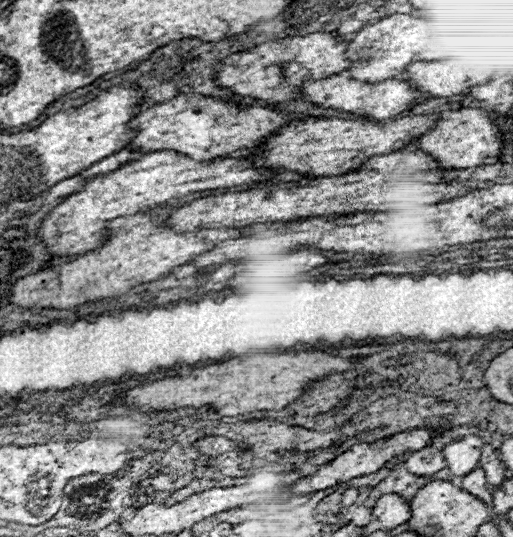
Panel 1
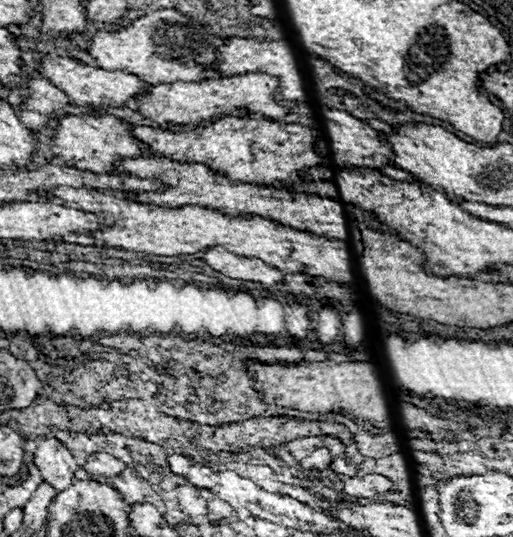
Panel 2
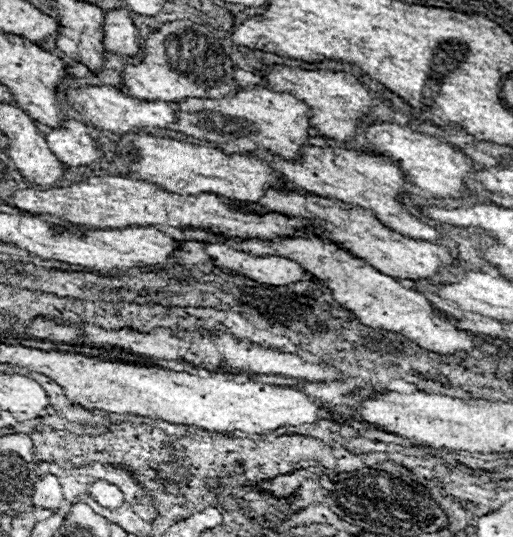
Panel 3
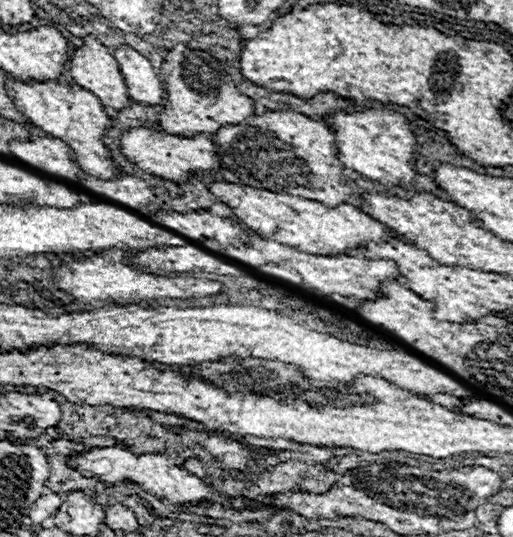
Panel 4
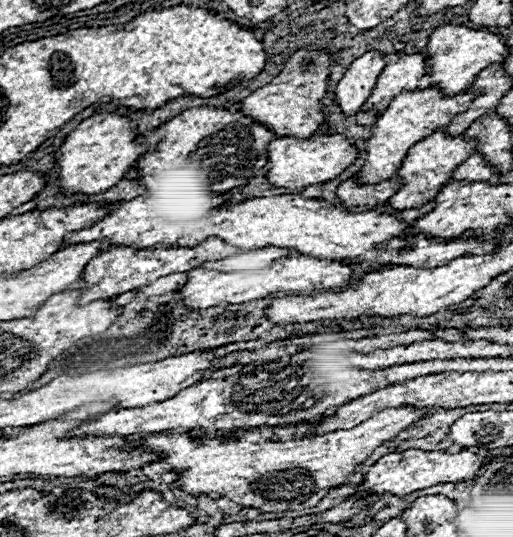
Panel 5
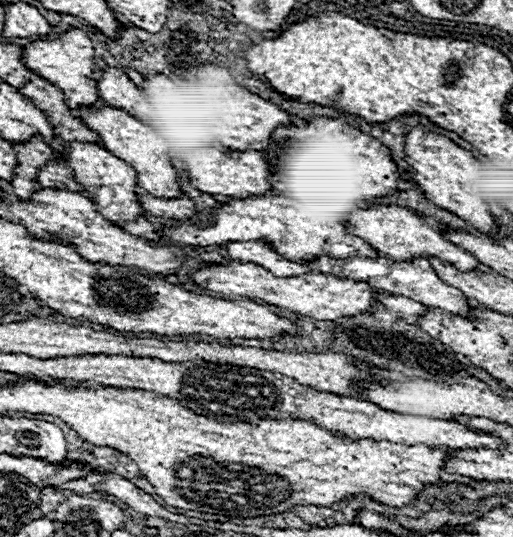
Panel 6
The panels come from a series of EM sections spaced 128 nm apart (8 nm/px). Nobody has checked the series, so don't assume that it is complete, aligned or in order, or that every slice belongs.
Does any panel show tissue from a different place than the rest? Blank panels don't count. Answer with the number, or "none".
none

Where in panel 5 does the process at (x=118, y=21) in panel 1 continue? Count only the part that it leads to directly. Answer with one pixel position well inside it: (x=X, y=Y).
(x=180, y=51)

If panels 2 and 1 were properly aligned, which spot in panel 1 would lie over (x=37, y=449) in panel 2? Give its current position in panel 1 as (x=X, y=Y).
(x=482, y=451)

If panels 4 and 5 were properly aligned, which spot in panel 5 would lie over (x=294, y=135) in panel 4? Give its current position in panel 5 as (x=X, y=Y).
(x=212, y=124)

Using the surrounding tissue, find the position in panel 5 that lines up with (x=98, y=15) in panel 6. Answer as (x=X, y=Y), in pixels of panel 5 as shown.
(x=414, y=15)

